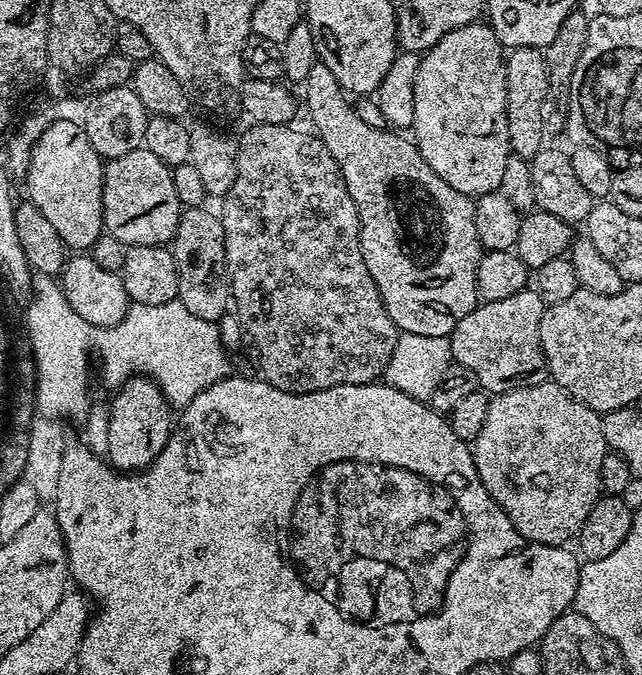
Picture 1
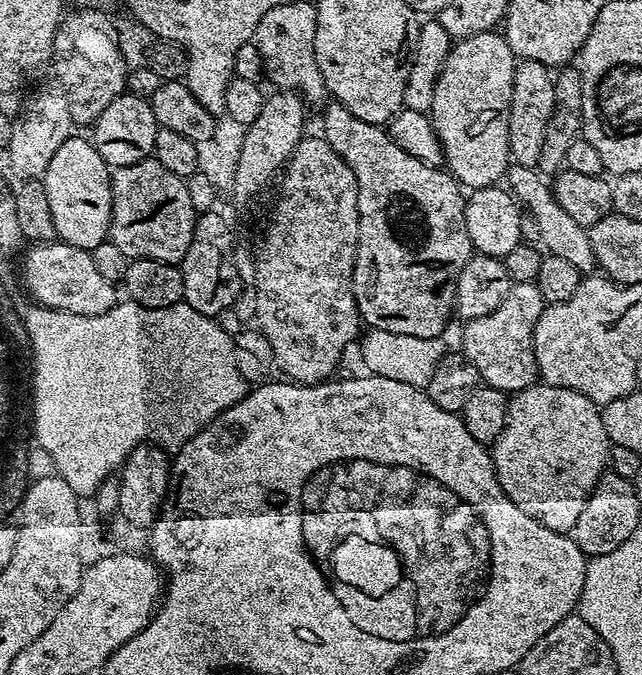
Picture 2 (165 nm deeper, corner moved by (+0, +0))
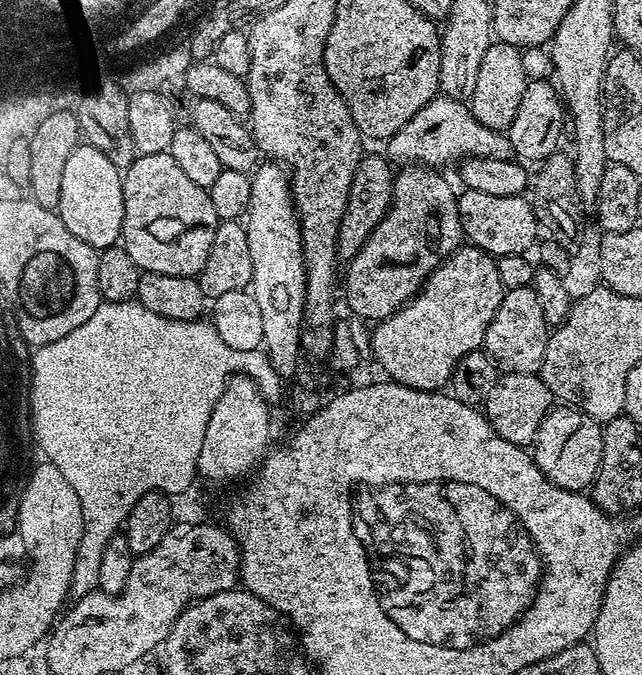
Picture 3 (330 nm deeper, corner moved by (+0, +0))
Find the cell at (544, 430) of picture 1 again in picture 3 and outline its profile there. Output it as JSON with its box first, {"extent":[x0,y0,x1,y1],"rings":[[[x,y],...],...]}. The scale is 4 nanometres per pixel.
{"extent":[530,407,602,492],"rings":[[[553,407],[546,418],[542,418],[542,426],[538,426],[530,455],[536,461],[538,470],[542,470],[554,486],[571,492],[584,492],[591,489],[602,462],[601,427],[601,421],[590,418],[579,408]]]}

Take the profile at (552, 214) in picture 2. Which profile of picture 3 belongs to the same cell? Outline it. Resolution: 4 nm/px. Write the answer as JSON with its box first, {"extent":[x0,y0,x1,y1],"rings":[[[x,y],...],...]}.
{"extent":[386,94,514,166],"rings":[[[437,94],[426,106],[422,106],[422,110],[418,110],[418,114],[414,114],[414,118],[410,118],[410,122],[398,130],[398,134],[386,141],[386,148],[389,161],[404,160],[400,162],[415,162],[425,166],[448,164],[452,156],[485,156],[503,160],[513,159],[514,156],[508,135],[482,126],[465,101],[454,100],[443,94]]]}

